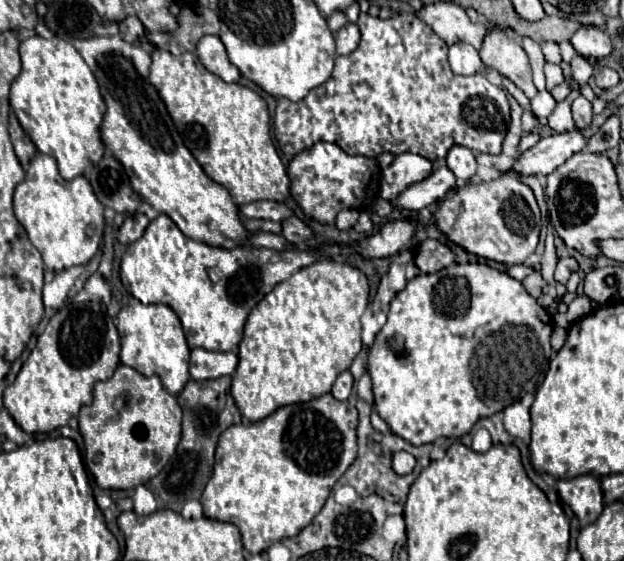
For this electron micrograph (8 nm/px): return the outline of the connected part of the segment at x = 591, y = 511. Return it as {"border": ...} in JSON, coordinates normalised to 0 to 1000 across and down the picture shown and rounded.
{"border":[[[939,845],[939,848],[894,856],[891,870],[897,888],[917,906],[933,938],[949,934],[966,911],[966,879],[962,856],[955,848]]]}

